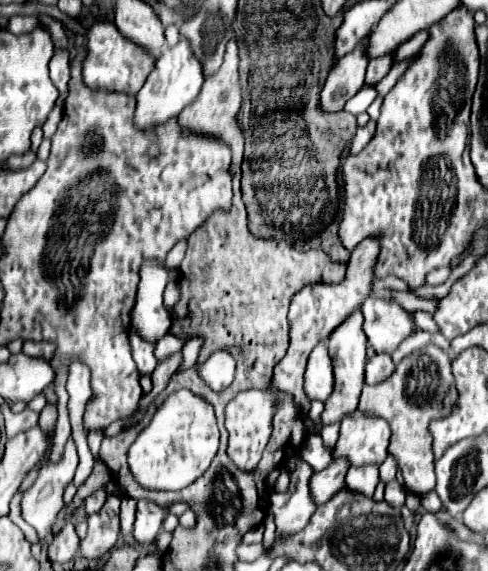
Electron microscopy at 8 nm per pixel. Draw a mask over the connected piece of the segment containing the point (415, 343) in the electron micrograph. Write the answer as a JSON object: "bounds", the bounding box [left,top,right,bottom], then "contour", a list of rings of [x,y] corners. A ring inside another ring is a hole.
{"bounds":[392,329,427,365],"contour":[[[414,329],[412,334],[406,338],[392,354],[395,365],[398,365],[398,363],[402,361],[403,358],[412,353],[414,349],[422,349],[422,347],[427,345],[425,334],[426,332],[422,329]]]}

